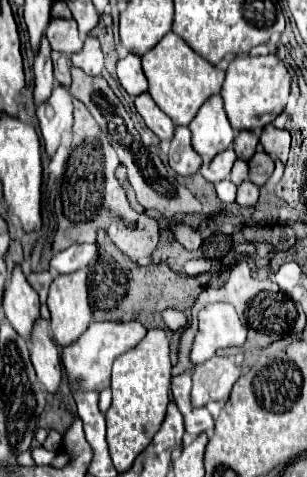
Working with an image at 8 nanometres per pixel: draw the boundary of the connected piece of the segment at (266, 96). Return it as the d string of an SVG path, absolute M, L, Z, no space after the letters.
M245 56L235 58L229 68L221 88L221 98L225 102L225 112L235 130L257 130L271 124L285 108L291 88L291 76L285 64L273 56Z

